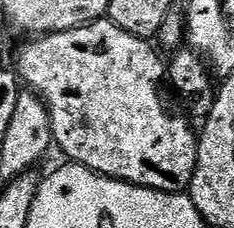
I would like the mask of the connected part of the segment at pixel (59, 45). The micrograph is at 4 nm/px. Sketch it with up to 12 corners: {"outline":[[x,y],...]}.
{"outline":[[103,17],[16,74],[69,162],[182,193],[198,135],[162,61]]}

